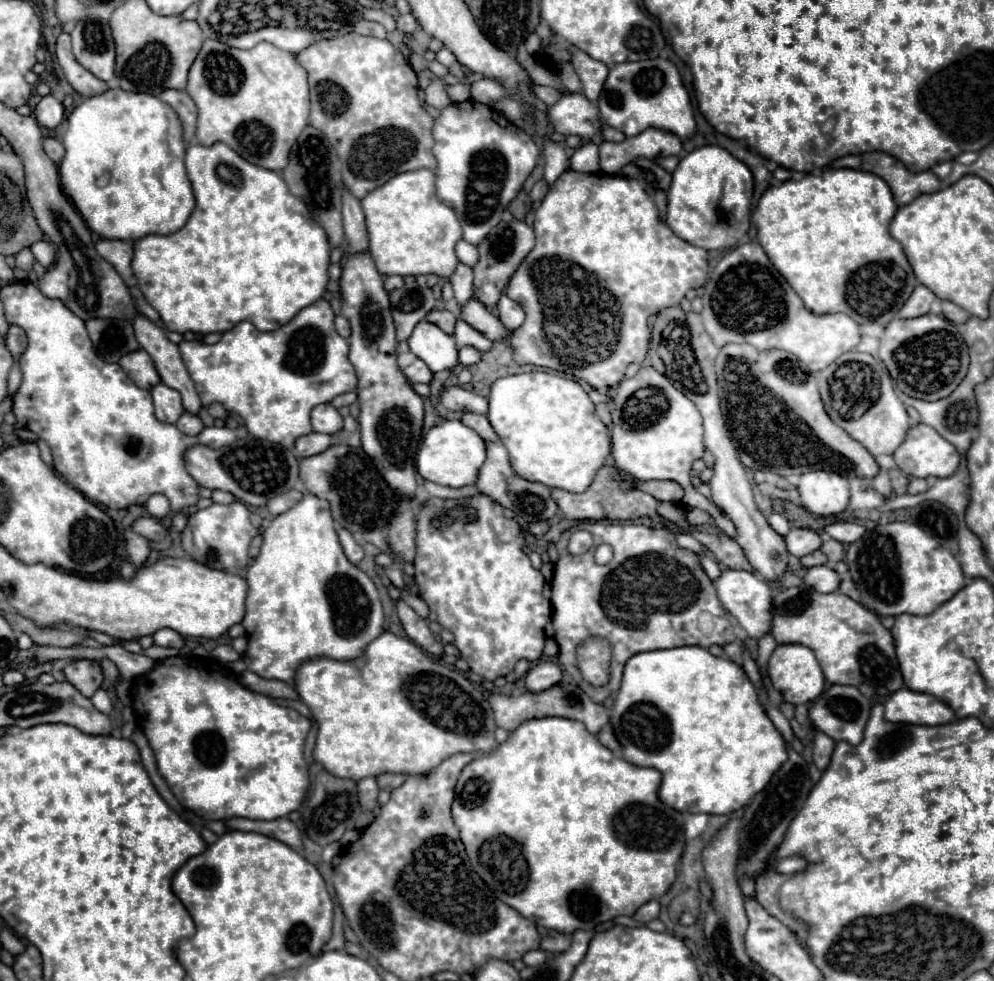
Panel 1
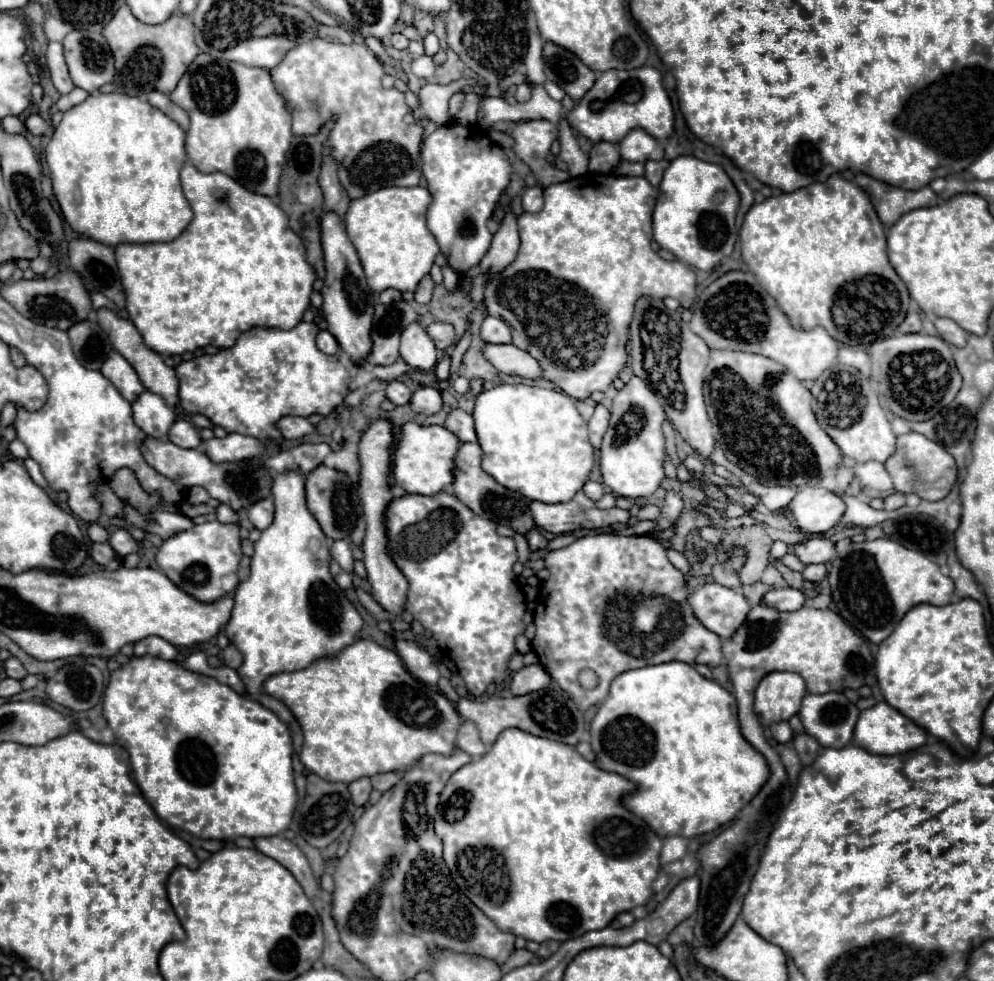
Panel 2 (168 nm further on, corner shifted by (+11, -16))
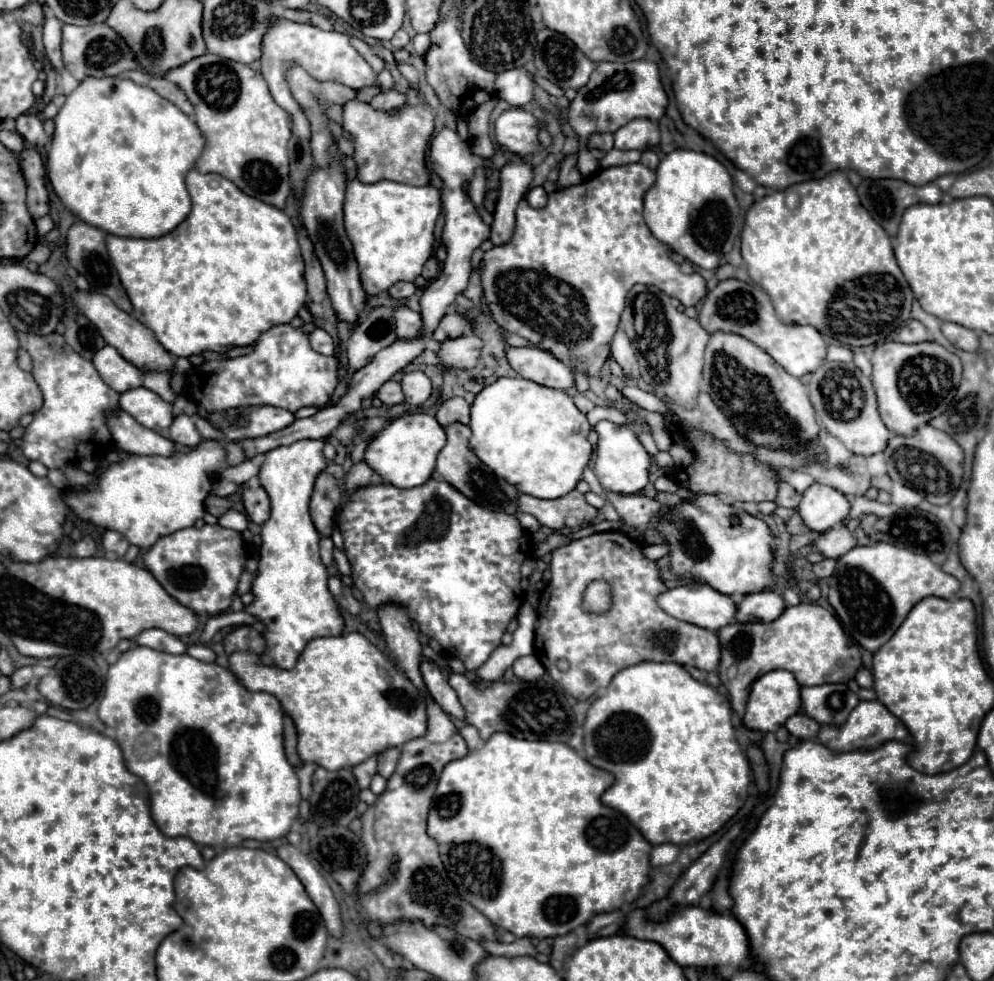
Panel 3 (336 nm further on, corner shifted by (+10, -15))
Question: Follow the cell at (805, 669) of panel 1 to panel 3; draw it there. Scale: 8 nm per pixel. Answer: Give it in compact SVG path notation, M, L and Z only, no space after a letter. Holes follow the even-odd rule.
M769 671L753 683L751 693L749 693L749 701L747 701L747 707L745 707L745 715L743 715L743 723L751 731L761 731L761 733L771 731L771 733L775 733L799 709L801 709L801 693L799 693L799 685L797 685L793 673L789 673L789 671Z

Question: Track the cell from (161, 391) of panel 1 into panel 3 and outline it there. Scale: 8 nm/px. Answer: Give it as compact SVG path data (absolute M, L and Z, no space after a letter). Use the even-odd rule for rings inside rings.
M137 387L121 393L119 407L129 415L133 415L143 427L155 433L163 433L173 423L171 403L163 401L157 393L145 387Z

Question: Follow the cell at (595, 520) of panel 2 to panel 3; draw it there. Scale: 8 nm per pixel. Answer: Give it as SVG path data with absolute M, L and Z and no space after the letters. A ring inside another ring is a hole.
M575 489L571 493L567 493L565 497L551 499L551 501L537 499L531 495L519 495L517 507L519 507L519 511L533 515L541 525L555 529L555 531L559 531L563 527L571 527L575 521L589 523L591 519L597 517L597 509L587 505L583 495Z

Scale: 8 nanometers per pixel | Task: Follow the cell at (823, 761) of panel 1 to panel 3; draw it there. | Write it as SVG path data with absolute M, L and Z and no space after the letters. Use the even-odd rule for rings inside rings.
M795 713L793 717L787 719L785 727L789 729L791 735L795 735L799 739L813 739L813 735L817 735L819 723L811 717L807 717L805 713Z

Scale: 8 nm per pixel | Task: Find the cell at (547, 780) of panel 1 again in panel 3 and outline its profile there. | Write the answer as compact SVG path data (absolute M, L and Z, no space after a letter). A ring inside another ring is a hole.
M495 733L491 735L481 749L469 751L465 757L449 761L445 769L439 775L437 781L437 791L433 797L433 805L429 809L429 819L427 819L427 833L439 843L439 853L441 861L447 869L447 875L455 883L459 895L469 901L477 911L481 911L495 927L511 931L515 937L557 937L557 935L567 935L569 931L587 925L593 915L597 913L609 913L617 911L623 903L631 903L643 889L643 885L649 883L649 853L651 845L641 839L641 833L621 815L619 811L613 811L611 807L605 807L599 797L613 785L613 775L609 771L601 771L587 763L575 749L569 745L559 742L529 741L526 739L515 739L505 733Z

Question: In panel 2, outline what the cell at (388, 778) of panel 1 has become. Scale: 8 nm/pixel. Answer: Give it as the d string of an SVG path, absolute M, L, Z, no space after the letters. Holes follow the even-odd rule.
M390 772L390 774L384 774L384 776L372 776L370 780L372 780L372 788L374 790L378 790L378 792L388 792L394 784L398 784L400 782L400 774L396 774L396 772Z

